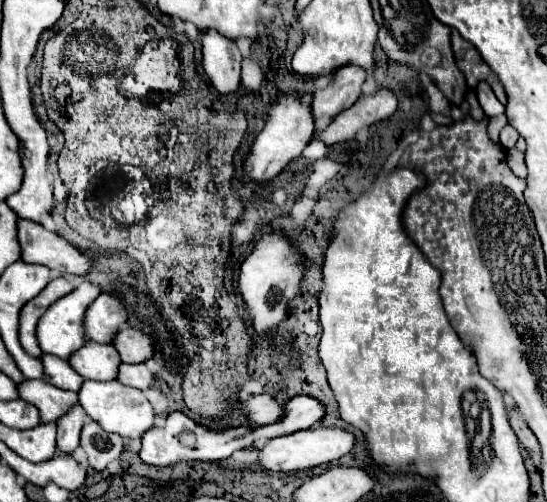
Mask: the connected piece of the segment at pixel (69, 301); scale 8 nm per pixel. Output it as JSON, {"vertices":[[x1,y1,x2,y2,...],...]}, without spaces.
{"vertices":[[83,281,75,291,71,291,69,295,59,299,53,307,49,307,49,311,41,317,41,321,37,325,37,339,45,353,57,355,61,359,69,359,69,355,73,355,73,351,79,351,89,341,89,337,85,335,85,329,83,329,83,319,85,319,85,311,99,297,99,293,101,293,99,287,95,287,89,281]]}

